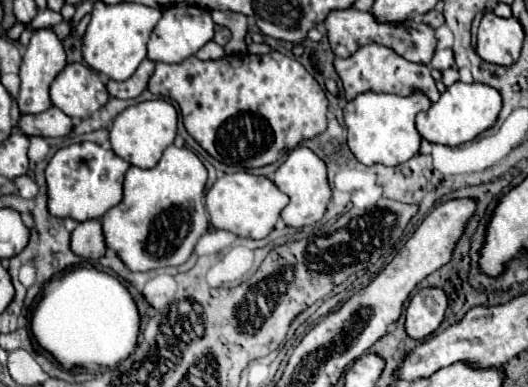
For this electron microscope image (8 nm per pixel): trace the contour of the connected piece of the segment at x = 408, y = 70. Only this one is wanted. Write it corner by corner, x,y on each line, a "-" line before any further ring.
363,45
355,55
341,59
337,57
333,61
335,71
343,83
347,101
353,101
357,95
373,91
373,93
395,93
395,95
411,95
413,91
421,91
429,97
431,103
439,99
439,91
435,87
435,81
431,77
431,69
421,63
411,63
405,57
397,55
393,49
387,49
383,45

